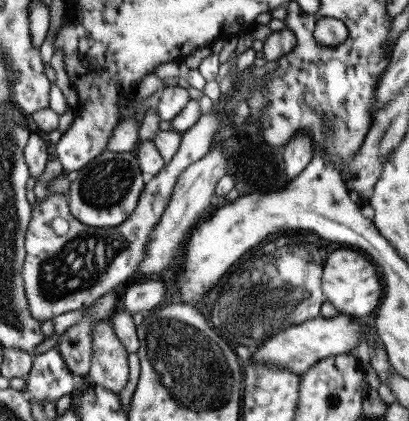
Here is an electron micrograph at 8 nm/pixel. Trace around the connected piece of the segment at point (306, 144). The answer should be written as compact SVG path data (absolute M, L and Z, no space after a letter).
M294 134L290 142L281 148L286 178L294 178L312 158L312 140L306 134Z

